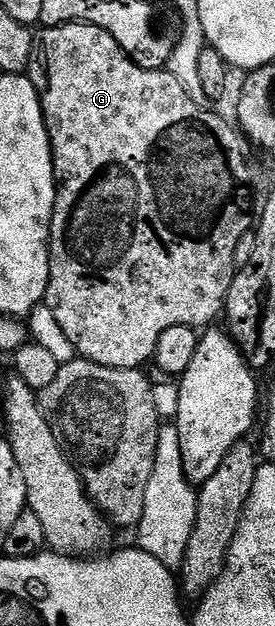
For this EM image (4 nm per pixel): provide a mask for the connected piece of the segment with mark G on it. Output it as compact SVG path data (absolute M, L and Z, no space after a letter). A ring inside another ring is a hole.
M69 23L63 27L42 27L34 36L34 56L30 62L28 74L34 83L36 93L40 97L40 105L42 106L44 121L46 122L48 137L50 138L50 151L54 155L54 181L58 184L58 192L56 193L56 201L54 202L54 216L50 222L50 276L48 277L48 289L46 290L44 306L52 309L52 314L56 316L56 321L60 324L60 329L64 329L64 337L68 337L68 341L72 341L75 352L81 358L88 360L90 363L104 365L112 369L145 368L147 366L145 363L149 364L153 360L156 353L156 341L160 341L160 333L165 333L167 329L172 329L172 325L206 329L213 324L210 322L217 315L219 318L223 314L226 298L228 297L228 289L232 285L236 274L234 265L236 261L236 245L240 245L240 237L244 237L244 233L251 231L256 223L256 203L254 207L254 195L250 192L250 167L246 164L245 153L242 152L243 140L233 126L230 128L220 116L213 115L210 111L205 111L207 108L203 104L194 101L189 96L184 85L173 76L170 70L153 71L152 69L140 69L140 65L133 63L122 52L120 45L116 45L116 41L107 31L91 23Z

